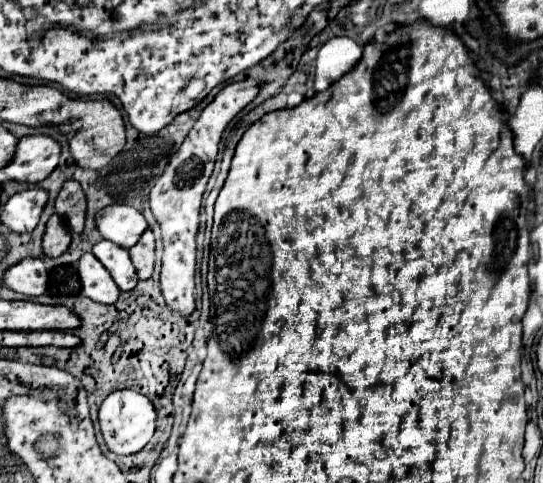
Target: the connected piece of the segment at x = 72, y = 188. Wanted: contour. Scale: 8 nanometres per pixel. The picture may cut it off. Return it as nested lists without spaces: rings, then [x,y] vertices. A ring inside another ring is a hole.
[[[65,181],[57,199],[55,199],[55,213],[67,221],[67,225],[75,231],[81,233],[83,223],[85,223],[85,193],[77,181]]]

